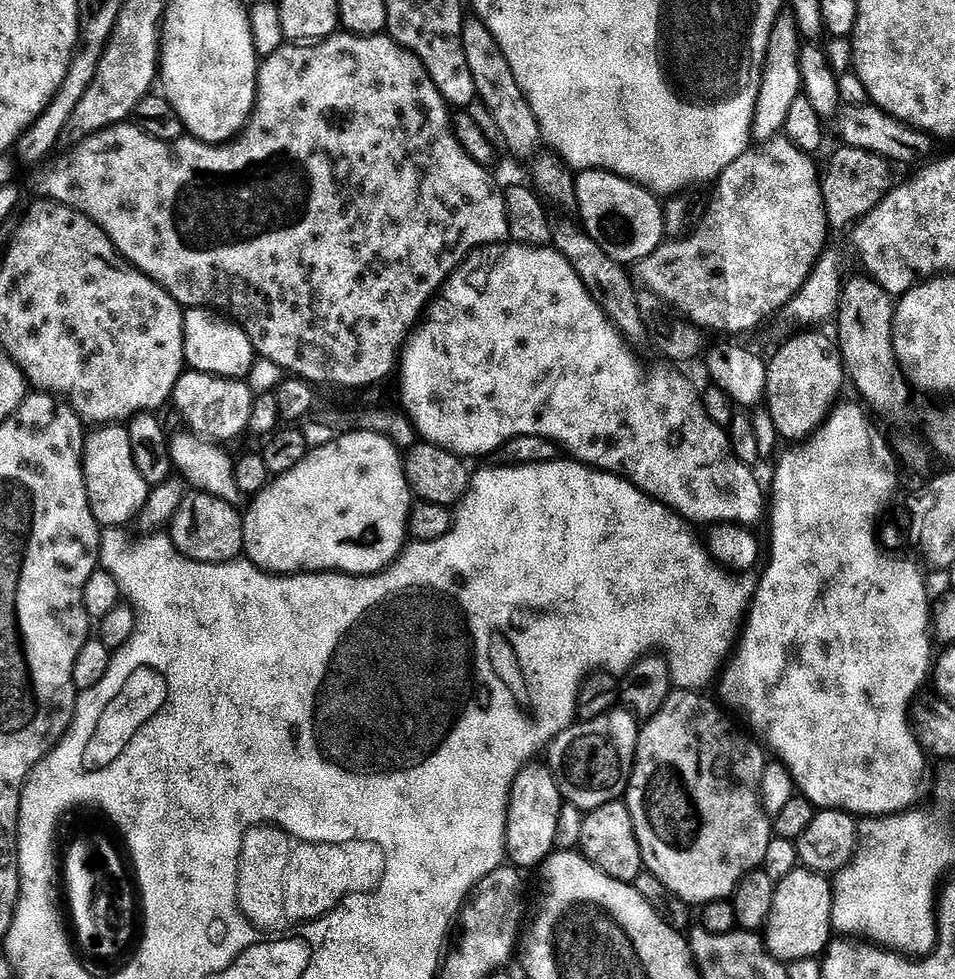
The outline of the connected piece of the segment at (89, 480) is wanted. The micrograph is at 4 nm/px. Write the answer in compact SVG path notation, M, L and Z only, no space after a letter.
M100 426L95 430L87 433L84 442L84 477L86 478L86 490L88 491L88 497L90 498L90 506L92 507L92 513L94 518L98 521L101 526L108 530L120 530L123 529L123 524L128 524L136 515L143 513L148 507L148 493L150 491L150 485L142 478L142 474L138 470L136 465L136 451L132 448L132 439L128 433L127 427L124 426Z

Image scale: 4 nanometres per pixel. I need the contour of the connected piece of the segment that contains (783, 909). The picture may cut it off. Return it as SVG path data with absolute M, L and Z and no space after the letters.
M796 866L780 880L780 885L770 896L770 907L766 913L762 935L768 953L775 960L793 962L795 960L823 957L828 945L834 939L832 927L833 881L827 875L812 872L803 866Z

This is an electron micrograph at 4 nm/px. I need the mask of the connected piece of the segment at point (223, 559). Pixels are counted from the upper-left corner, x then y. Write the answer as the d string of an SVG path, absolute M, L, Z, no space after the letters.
M193 491L185 495L176 511L176 521L171 525L173 528L170 528L170 535L183 556L207 564L228 564L231 560L241 559L244 551L244 518L241 509L236 507L235 503L205 492Z

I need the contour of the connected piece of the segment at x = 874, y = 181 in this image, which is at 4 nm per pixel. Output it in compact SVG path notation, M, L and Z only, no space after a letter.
M840 146L833 154L828 169L825 167L822 172L824 206L828 209L829 221L833 225L852 226L863 216L870 214L870 210L874 210L874 206L878 206L878 202L882 202L882 198L886 198L886 194L894 187L892 168L893 165L883 156L870 150Z

